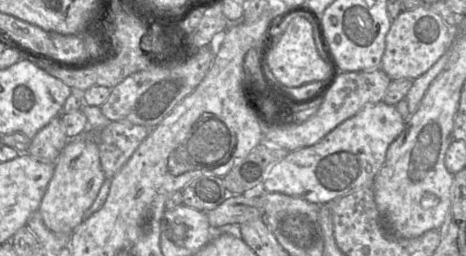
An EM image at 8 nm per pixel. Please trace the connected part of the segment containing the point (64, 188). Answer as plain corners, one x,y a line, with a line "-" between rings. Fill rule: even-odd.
85,133
74,139
70,139
54,164
53,176
47,186
45,194
39,206
44,225
57,234
71,235
82,223
84,212
92,205
104,182
105,176
100,164
99,150
92,134

